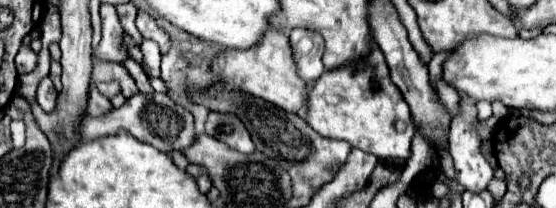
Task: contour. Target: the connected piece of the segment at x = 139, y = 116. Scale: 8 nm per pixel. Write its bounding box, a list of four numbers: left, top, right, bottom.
[80,93,196,151]

